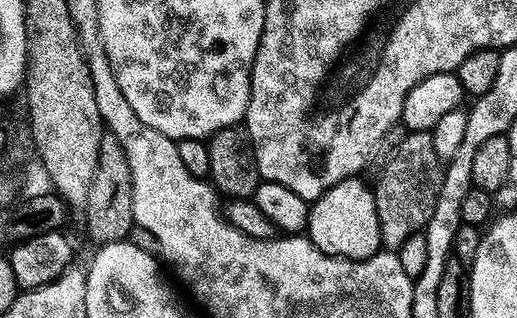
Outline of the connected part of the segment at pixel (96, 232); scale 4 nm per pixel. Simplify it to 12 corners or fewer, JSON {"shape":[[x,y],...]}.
{"shape":[[113,135],[100,140],[82,209],[96,245],[133,230],[132,178]]}

